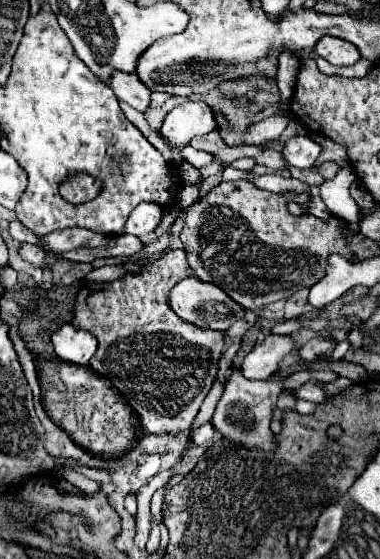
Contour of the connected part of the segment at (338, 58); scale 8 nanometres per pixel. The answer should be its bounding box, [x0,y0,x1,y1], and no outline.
[315,36,361,66]

